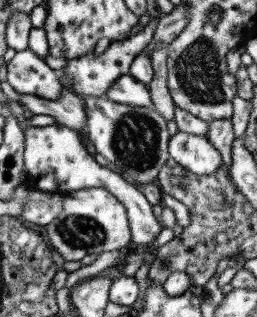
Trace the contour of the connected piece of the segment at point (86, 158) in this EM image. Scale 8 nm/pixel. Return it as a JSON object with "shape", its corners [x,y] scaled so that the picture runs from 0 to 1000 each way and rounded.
{"shape":[[[210,388],[167,401],[101,397],[89,407],[93,476],[86,489],[93,533],[109,558],[97,584],[160,606],[276,609],[304,596],[393,593],[420,603],[486,656],[506,760],[533,789],[568,789],[619,735],[623,710],[588,675],[588,644],[564,618],[444,530],[393,527],[331,464],[311,426],[272,401]]]}

